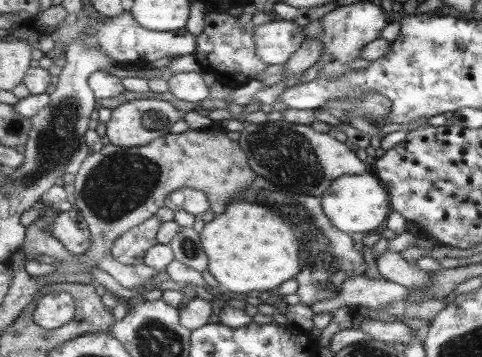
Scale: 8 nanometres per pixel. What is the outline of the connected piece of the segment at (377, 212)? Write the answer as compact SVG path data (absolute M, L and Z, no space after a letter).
M370 171L365 174L336 178L318 200L322 213L331 224L338 231L348 234L370 232L388 216L387 190L378 184L374 176L370 176Z

